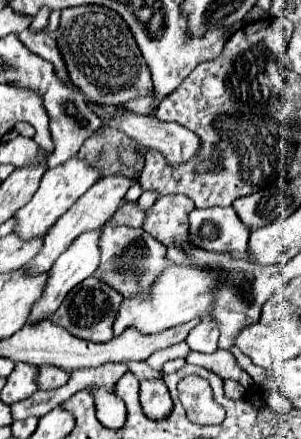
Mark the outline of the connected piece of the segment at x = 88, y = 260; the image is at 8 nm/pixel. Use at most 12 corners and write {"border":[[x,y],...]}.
{"border":[[101,229],[81,233],[49,271],[31,319],[49,317],[99,267]]}

